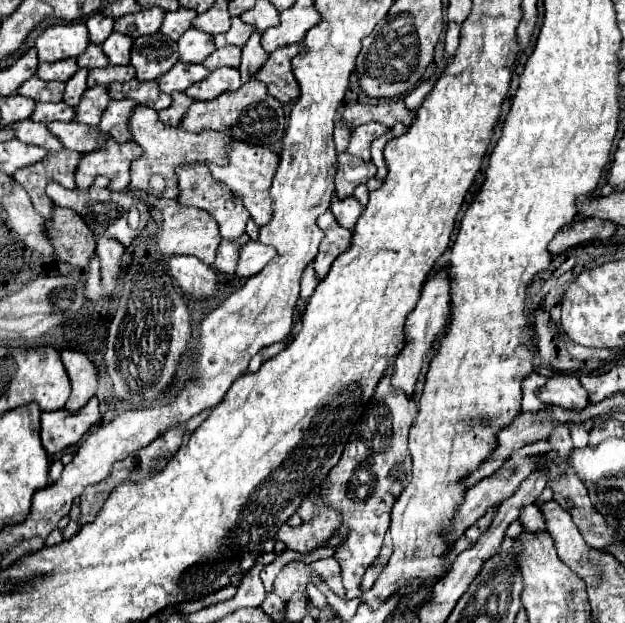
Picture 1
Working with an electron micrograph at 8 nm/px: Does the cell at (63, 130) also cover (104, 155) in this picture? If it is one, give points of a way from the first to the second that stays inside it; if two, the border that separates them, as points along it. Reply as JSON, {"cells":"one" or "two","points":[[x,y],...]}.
{"cells":"two","points":[[82,155],[88,154],[89,152],[96,150],[97,146],[100,146],[105,140],[108,140],[108,137]]}

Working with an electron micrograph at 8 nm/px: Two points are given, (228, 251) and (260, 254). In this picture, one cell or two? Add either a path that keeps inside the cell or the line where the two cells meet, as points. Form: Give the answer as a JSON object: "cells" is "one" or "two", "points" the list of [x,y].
{"cells":"two","points":[[234,276],[239,261],[239,250],[245,244],[247,244],[247,242],[250,241]]}

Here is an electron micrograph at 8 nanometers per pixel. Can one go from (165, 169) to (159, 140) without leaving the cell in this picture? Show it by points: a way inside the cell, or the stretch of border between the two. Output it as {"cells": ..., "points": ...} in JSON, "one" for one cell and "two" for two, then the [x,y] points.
{"cells":"one","points":[[153,162]]}

